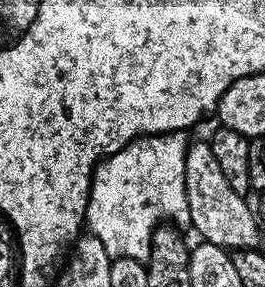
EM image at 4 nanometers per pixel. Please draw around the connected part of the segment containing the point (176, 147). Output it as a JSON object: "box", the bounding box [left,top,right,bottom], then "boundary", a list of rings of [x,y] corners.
{"box":[84,131,190,264],"boundary":[[[168,131],[165,135],[141,135],[139,139],[130,141],[122,149],[118,149],[118,153],[109,155],[106,159],[101,159],[96,165],[96,170],[92,173],[92,184],[90,185],[90,193],[88,194],[88,208],[84,214],[87,230],[94,236],[98,237],[98,241],[102,241],[102,245],[106,245],[106,253],[117,259],[133,259],[139,263],[147,264],[150,253],[152,252],[152,232],[161,226],[165,221],[172,225],[182,225],[188,223],[188,202],[186,201],[186,157],[188,156],[188,148],[190,146],[189,136],[182,131]]]}

